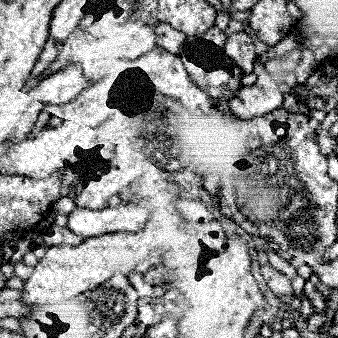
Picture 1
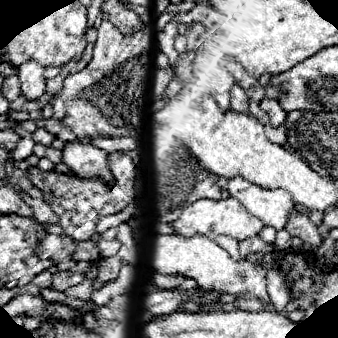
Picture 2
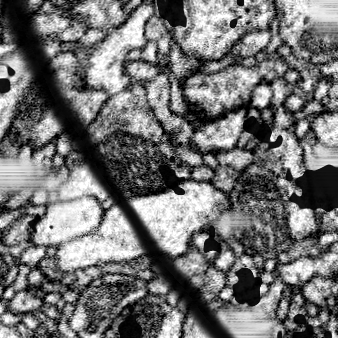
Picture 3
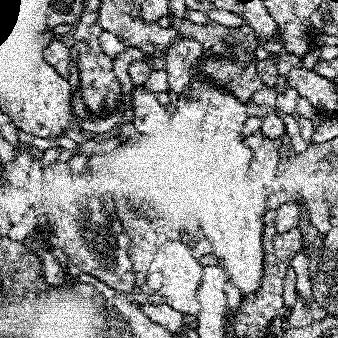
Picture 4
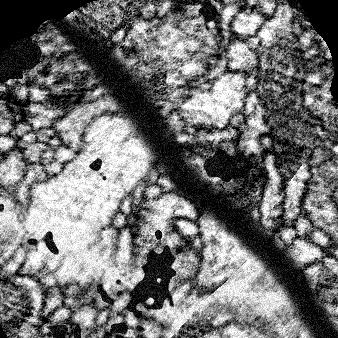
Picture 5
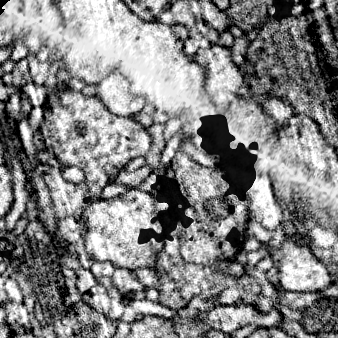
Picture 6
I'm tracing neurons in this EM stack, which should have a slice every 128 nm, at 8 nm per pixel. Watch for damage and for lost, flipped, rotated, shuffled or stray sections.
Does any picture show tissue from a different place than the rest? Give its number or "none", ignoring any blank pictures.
none

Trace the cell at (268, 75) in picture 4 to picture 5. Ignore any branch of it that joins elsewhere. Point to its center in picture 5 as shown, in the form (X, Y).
(32, 151)

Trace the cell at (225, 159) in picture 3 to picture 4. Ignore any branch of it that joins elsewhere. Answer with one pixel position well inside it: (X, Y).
(179, 61)

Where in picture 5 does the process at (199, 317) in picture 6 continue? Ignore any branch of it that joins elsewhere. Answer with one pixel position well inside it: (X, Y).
(317, 204)

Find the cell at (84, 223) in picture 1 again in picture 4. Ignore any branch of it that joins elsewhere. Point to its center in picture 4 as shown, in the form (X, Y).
(211, 329)

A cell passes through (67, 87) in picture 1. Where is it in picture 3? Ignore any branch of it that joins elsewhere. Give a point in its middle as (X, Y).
(105, 70)

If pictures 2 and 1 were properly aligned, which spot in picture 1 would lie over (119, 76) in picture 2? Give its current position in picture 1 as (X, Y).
(283, 184)

